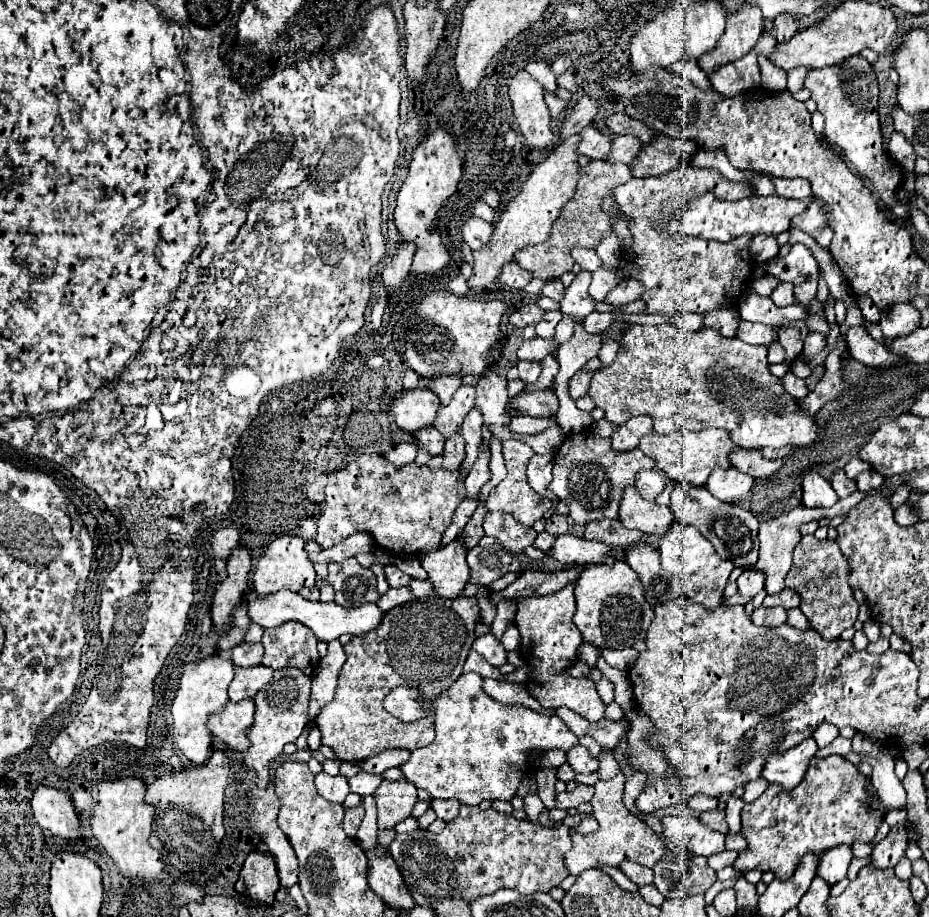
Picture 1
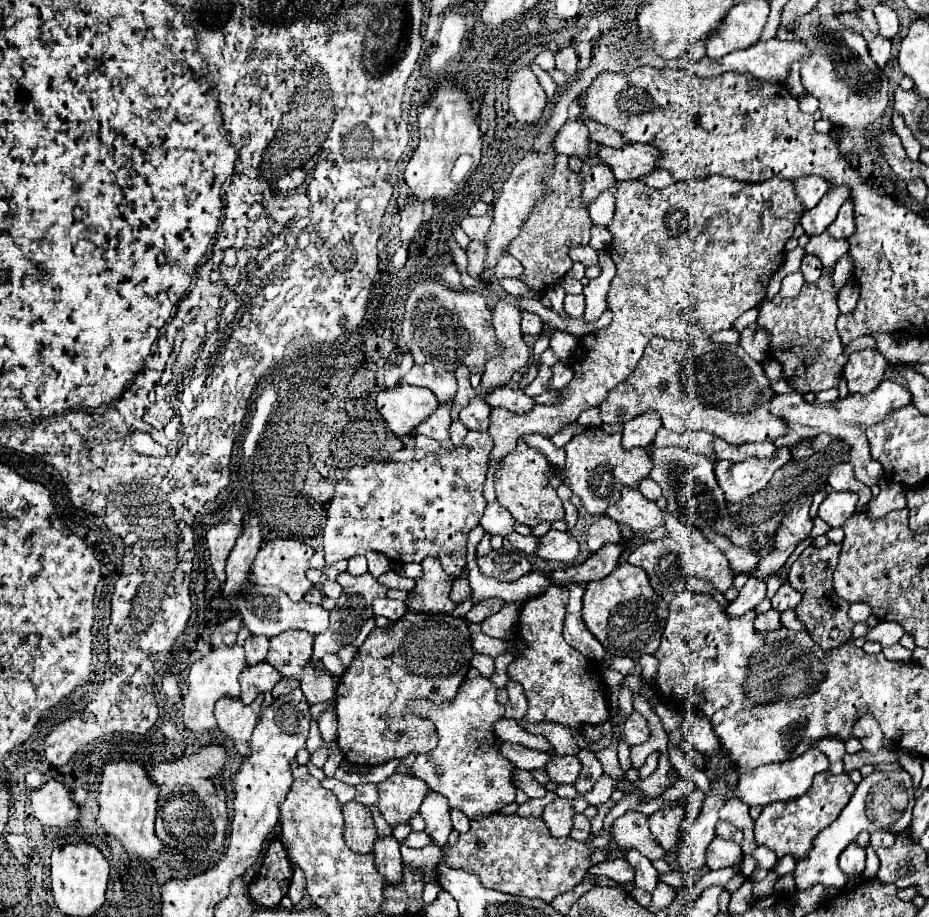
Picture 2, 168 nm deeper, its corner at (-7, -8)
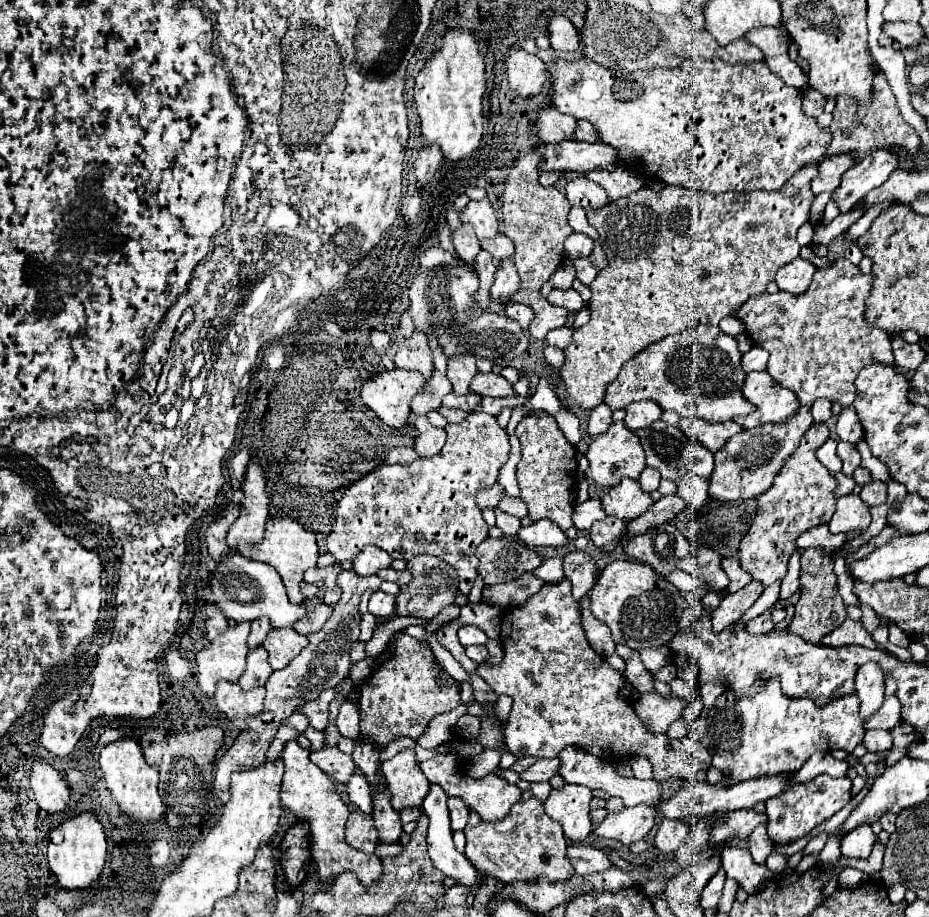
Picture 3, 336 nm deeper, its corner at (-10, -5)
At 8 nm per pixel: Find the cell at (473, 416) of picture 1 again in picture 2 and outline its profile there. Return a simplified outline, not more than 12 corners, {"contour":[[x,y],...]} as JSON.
{"contour":[[475,396],[459,412],[469,430],[487,430],[491,408]]}

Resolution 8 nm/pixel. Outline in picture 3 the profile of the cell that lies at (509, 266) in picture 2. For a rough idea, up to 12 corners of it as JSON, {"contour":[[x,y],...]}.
{"contour":[[504,235],[480,241],[498,261],[514,257],[514,243]]}

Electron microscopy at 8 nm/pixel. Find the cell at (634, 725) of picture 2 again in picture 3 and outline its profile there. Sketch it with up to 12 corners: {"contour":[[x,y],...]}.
{"contour":[[658,693],[640,695],[638,719],[654,733],[666,733],[686,701]]}

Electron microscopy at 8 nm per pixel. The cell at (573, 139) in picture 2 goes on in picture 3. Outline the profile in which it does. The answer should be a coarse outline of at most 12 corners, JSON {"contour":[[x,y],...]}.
{"contour":[[554,107],[530,113],[544,143],[574,139],[576,119]]}

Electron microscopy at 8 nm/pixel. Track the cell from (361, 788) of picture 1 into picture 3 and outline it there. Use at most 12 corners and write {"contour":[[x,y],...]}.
{"contour":[[362,775],[346,783],[350,801],[372,813],[372,789]]}

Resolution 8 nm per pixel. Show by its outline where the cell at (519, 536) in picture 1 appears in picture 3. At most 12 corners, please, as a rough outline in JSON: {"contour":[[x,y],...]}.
{"contour":[[502,485],[476,495],[480,509],[496,509],[504,499]]}

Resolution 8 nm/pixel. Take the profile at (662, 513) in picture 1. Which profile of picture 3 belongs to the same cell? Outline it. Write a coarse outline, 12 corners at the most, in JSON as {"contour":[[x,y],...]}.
{"contour":[[634,479],[600,497],[604,511],[630,521],[654,501]]}

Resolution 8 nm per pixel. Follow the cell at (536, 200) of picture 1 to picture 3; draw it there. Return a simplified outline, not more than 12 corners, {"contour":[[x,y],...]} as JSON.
{"contour":[[462,225],[452,233],[458,257],[470,265],[482,249],[474,229]]}

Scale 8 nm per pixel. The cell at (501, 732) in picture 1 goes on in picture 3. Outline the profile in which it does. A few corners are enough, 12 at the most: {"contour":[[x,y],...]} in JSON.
{"contour":[[450,741],[420,763],[426,779],[460,797],[484,821],[520,801],[518,785],[496,773],[468,777]]}

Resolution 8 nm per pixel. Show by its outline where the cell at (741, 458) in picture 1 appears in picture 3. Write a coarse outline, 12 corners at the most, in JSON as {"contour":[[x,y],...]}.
{"contour":[[684,419],[680,427],[712,453],[744,431],[740,423]]}

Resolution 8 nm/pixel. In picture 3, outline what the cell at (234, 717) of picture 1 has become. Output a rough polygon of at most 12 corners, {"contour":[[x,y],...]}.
{"contour":[[218,683],[218,709],[240,731],[264,709],[264,687]]}

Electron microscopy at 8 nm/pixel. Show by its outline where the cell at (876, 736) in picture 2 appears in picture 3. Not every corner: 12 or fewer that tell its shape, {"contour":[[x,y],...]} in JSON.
{"contour":[[874,663],[858,671],[862,721],[884,703],[884,675]]}

